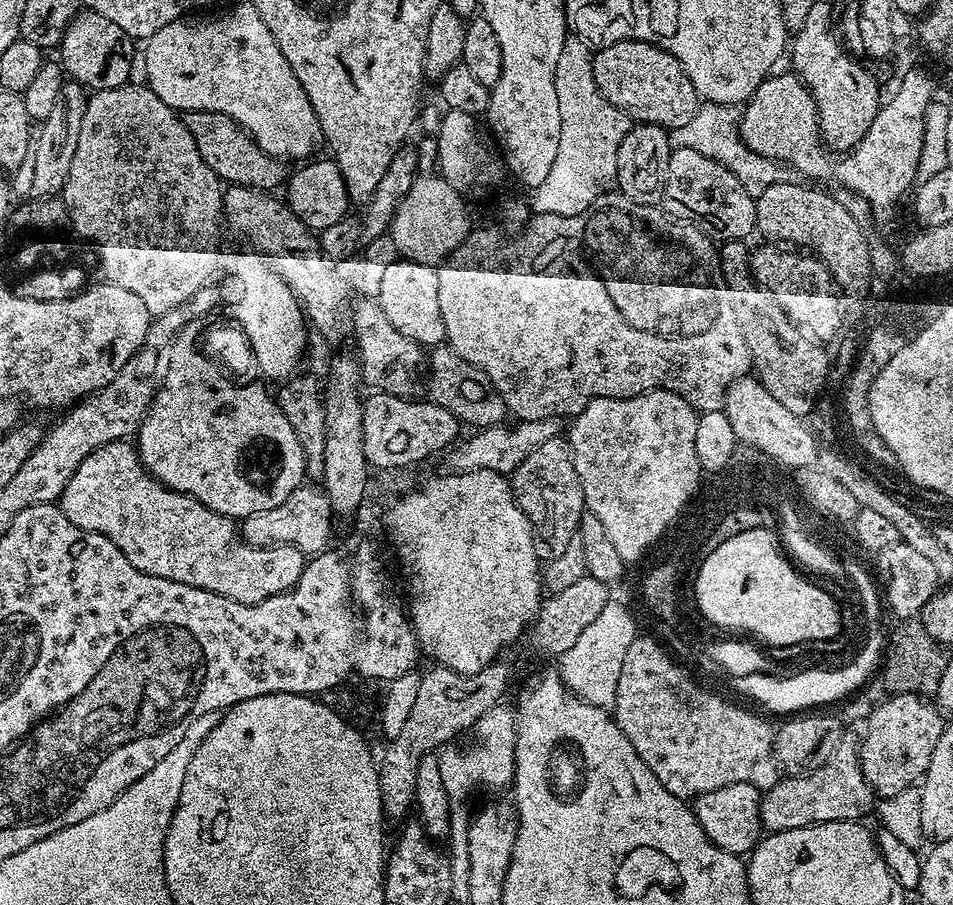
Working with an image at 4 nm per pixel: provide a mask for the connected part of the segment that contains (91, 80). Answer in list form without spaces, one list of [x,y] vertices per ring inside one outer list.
[[[81,10],[70,26],[66,26],[60,38],[58,60],[75,83],[92,92],[101,92],[127,84],[133,79],[132,44],[133,37],[125,34],[122,26],[110,22],[110,18],[102,18],[102,14],[97,12]]]

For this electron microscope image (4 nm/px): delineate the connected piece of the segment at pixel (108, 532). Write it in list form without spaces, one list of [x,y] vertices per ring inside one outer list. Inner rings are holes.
[[[122,440],[94,450],[83,460],[58,506],[74,526],[110,538],[130,558],[130,566],[234,602],[261,604],[266,598],[290,592],[306,567],[305,554],[298,546],[270,544],[259,548],[248,544],[233,517],[218,514],[193,496],[158,483],[144,469],[135,447]]]

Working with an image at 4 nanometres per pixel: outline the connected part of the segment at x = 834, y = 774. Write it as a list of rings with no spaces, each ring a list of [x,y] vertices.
[[[844,738],[841,739],[840,744],[834,750],[834,754],[830,754],[830,758],[826,762],[822,762],[822,766],[818,766],[818,770],[810,770],[801,776],[785,775],[783,778],[777,779],[774,786],[763,789],[760,798],[760,826],[765,833],[769,833],[798,830],[799,828],[808,829],[815,824],[825,824],[835,820],[854,820],[860,822],[865,819],[863,816],[871,808],[873,811],[874,793],[872,787],[868,785],[866,778],[862,774],[857,741],[855,739],[848,740],[848,738]]]

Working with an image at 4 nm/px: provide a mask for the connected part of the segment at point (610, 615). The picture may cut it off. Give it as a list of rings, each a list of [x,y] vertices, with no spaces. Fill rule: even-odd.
[[[609,602],[586,626],[586,631],[578,637],[578,642],[566,650],[564,656],[559,657],[558,671],[564,685],[574,695],[599,708],[611,709],[618,694],[618,674],[622,674],[622,658],[626,658],[626,650],[630,650],[630,642],[634,642],[638,635],[636,620],[628,613],[624,604]]]

